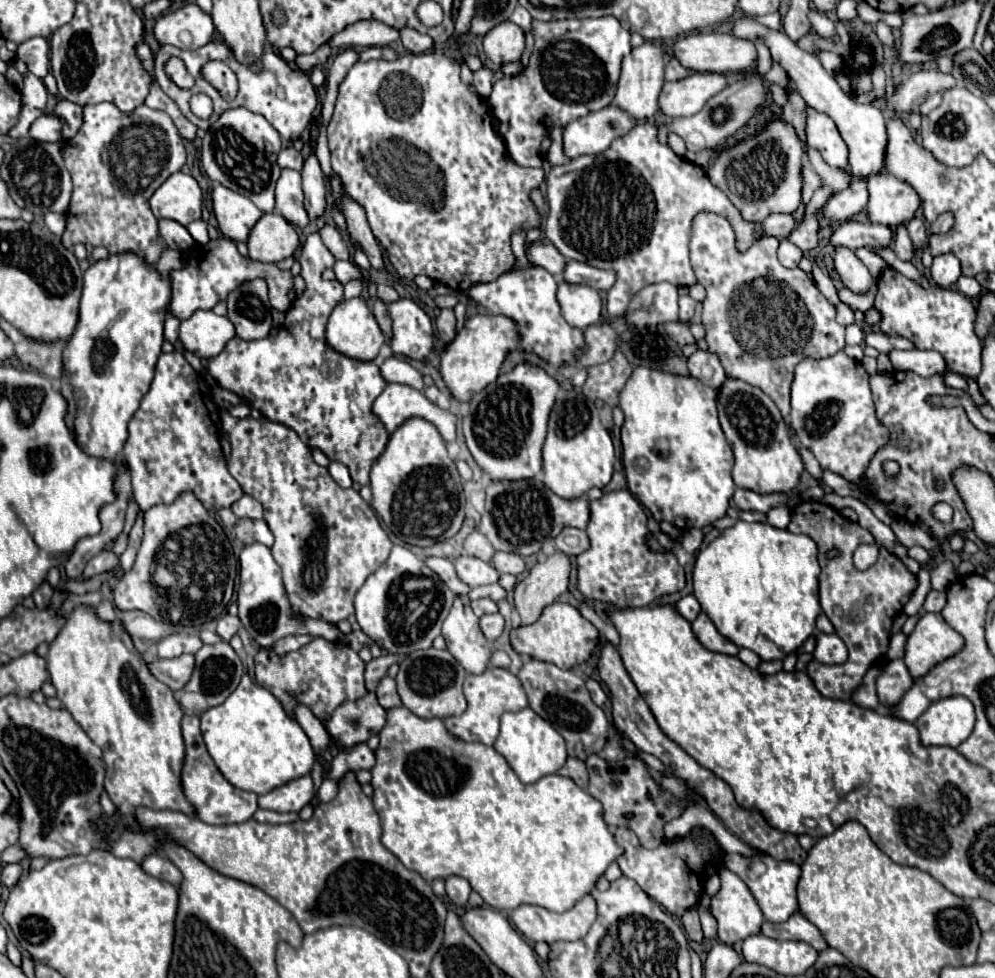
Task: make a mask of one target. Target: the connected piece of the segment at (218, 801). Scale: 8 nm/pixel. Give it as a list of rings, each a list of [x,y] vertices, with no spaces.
[[[185,714],[183,722],[181,722],[181,730],[183,730],[183,740],[185,740],[181,786],[183,786],[185,798],[195,808],[195,816],[205,824],[237,824],[237,822],[249,820],[253,816],[253,812],[257,810],[257,794],[231,786],[225,780],[225,776],[219,772],[219,768],[215,766],[213,758],[209,756],[209,752],[205,748],[203,734],[199,730],[199,716]]]

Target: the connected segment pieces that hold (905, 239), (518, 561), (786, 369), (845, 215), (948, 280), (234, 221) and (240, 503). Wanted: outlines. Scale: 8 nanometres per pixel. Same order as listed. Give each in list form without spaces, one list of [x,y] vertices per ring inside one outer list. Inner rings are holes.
[[[903,224],[897,226],[891,248],[893,248],[893,252],[897,254],[899,260],[911,260],[913,258],[913,252],[915,252],[913,250],[913,242],[909,240],[909,232],[907,232],[907,228]]]
[[[497,552],[491,562],[497,568],[497,572],[507,572],[513,576],[519,576],[525,572],[523,558],[519,554],[513,554],[513,552]]]
[[[697,214],[693,220],[691,238],[691,266],[697,282],[705,286],[707,298],[703,300],[701,320],[705,326],[705,340],[709,352],[717,354],[725,374],[739,378],[747,384],[761,388],[781,410],[783,418],[789,416],[789,390],[793,382],[793,368],[803,358],[827,358],[845,348],[845,328],[835,320],[835,308],[819,292],[817,284],[799,268],[785,268],[777,260],[777,238],[761,238],[747,252],[737,252],[735,234],[731,224],[719,214]]]
[[[855,178],[849,188],[837,192],[837,196],[831,196],[829,202],[823,208],[823,216],[829,220],[839,220],[845,222],[853,218],[855,214],[863,212],[869,202],[869,192],[865,188],[863,178]]]
[[[951,252],[935,256],[933,258],[933,266],[931,266],[931,278],[937,286],[941,288],[949,288],[957,282],[957,278],[961,276],[961,266],[957,256],[953,256]]]
[[[217,182],[213,184],[211,200],[213,200],[213,212],[221,234],[235,242],[245,242],[249,236],[249,230],[263,216],[263,212],[249,198]]]
[[[243,496],[241,500],[237,500],[233,506],[231,506],[231,510],[233,510],[233,514],[237,516],[237,518],[251,518],[251,520],[259,520],[259,518],[263,518],[263,506],[255,500],[255,498],[251,498],[251,496]]]

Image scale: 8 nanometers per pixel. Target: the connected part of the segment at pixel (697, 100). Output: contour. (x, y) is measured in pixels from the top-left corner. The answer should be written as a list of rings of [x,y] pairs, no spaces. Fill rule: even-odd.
[[[693,72],[683,80],[665,82],[659,96],[659,106],[663,114],[671,118],[693,116],[707,104],[709,98],[713,98],[725,86],[727,78],[723,74]]]

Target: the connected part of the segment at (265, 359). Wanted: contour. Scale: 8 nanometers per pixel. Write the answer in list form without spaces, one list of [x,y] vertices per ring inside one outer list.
[[[315,232],[307,236],[307,240],[301,246],[299,262],[303,266],[301,276],[307,284],[305,292],[293,302],[293,306],[287,310],[287,318],[283,328],[277,336],[267,336],[263,340],[241,340],[233,338],[227,342],[225,350],[217,354],[215,358],[209,358],[207,370],[217,380],[217,384],[225,390],[231,390],[243,398],[249,400],[251,408],[257,408],[265,418],[285,424],[287,428],[293,428],[301,440],[309,448],[319,448],[329,460],[343,462],[353,482],[359,482],[361,486],[369,484],[369,470],[377,456],[385,450],[385,444],[389,440],[387,430],[383,428],[381,420],[371,412],[373,400],[383,392],[387,386],[385,380],[379,374],[379,368],[375,362],[359,362],[351,360],[335,350],[331,350],[325,342],[325,324],[333,308],[343,300],[343,286],[335,280],[327,282],[321,278],[325,268],[333,268],[335,258],[327,250],[327,246],[321,242],[321,236]]]

